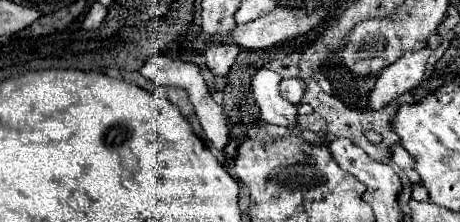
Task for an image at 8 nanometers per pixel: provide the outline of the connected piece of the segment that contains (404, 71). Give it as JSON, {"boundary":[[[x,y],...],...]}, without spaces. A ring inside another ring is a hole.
{"boundary":[[[434,35],[430,37],[430,47],[420,49],[418,53],[404,53],[394,65],[388,65],[386,69],[382,69],[382,73],[378,75],[376,87],[368,97],[369,110],[382,109],[402,93],[412,91],[422,79],[426,61],[438,45],[440,45],[440,35]]]}

